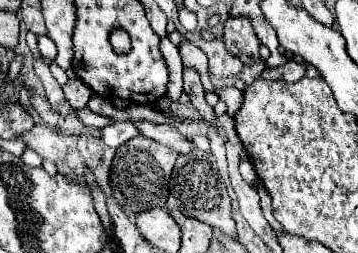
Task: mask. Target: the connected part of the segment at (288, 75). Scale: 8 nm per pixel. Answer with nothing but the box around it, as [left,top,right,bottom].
[260,60,306,82]

